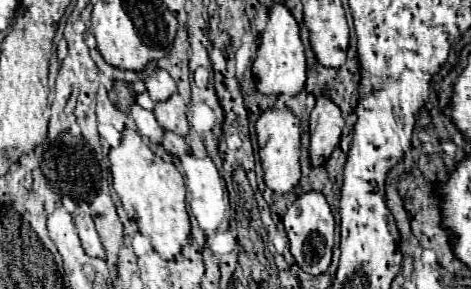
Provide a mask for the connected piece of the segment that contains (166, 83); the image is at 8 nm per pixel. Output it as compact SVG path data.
M156 68L156 70L148 72L146 78L144 78L144 84L146 84L146 90L148 90L148 94L150 94L150 98L154 102L166 100L166 98L170 98L176 92L176 82L162 68Z

